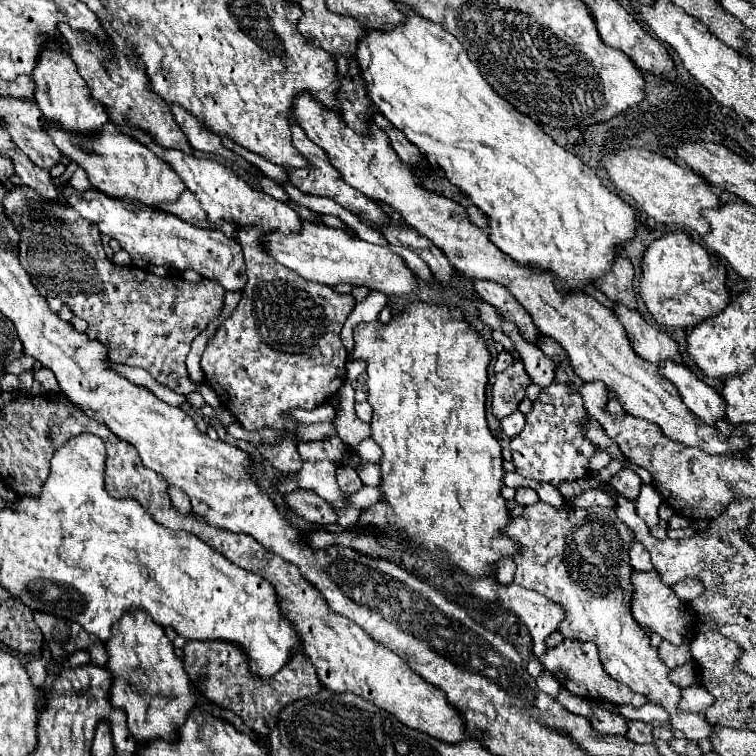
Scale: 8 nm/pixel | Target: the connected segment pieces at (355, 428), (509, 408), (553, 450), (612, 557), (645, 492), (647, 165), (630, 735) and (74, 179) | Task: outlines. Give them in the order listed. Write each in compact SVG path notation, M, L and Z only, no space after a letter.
M344 381L342 389L338 391L342 401L340 401L340 411L336 415L336 429L338 429L338 437L342 441L346 441L348 449L356 449L356 445L364 439L368 439L370 433L370 425L362 423L356 413L354 413L354 389L350 385L350 381Z
M514 361L508 369L496 375L492 387L492 413L496 419L504 419L518 411L518 403L524 399L524 389L530 385L530 377L524 371L522 361Z
M556 361L556 375L550 387L544 387L538 399L532 401L532 411L526 415L524 429L510 439L512 463L516 471L526 479L536 479L558 487L564 481L576 481L582 477L592 477L590 457L596 447L582 431L582 423L588 413L578 389L582 379L570 367L570 361Z
M542 501L524 507L524 513L510 521L506 529L502 529L506 537L518 541L522 545L522 553L516 563L516 575L514 583L518 583L524 589L532 589L546 599L562 605L566 617L562 625L558 625L558 631L572 641L592 641L596 643L600 651L600 659L604 665L604 671L614 677L616 681L628 685L632 691L646 695L652 703L660 703L666 707L666 711L672 715L670 723L674 729L682 731L686 739L698 741L710 737L710 723L704 719L704 715L698 713L678 713L676 705L680 701L680 687L670 683L668 679L668 667L658 657L658 651L650 647L650 637L640 629L640 625L634 621L630 613L630 597L634 593L634 585L630 581L632 577L632 565L630 565L630 545L634 543L632 529L622 523L612 507L590 507L590 509L554 509L552 505L546 505Z
M642 485L642 491L640 491L634 505L636 505L638 515L646 521L648 527L658 525L658 521L660 521L660 517L658 517L660 503L662 503L662 497L658 495L658 491L652 485Z
M624 149L616 155L602 157L604 167L618 191L632 197L636 205L646 211L652 219L660 223L674 223L678 227L706 235L710 231L708 221L700 215L704 209L718 209L720 199L712 193L712 187L694 171L680 167L668 157L644 151L644 149Z
M637 720L628 721L628 731L626 731L626 739L638 744L653 744L655 739L652 736L653 727L649 723Z
M78 167L73 176L68 180L68 182L76 189L76 191L86 191L88 189L93 189L92 185L88 181L87 175L81 167Z

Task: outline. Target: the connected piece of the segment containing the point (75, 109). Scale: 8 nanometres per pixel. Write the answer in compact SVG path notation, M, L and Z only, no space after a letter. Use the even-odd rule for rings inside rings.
M50 45L40 55L38 65L36 65L32 77L34 77L34 85L36 85L36 89L34 89L34 101L38 103L40 111L44 113L44 117L54 119L60 125L64 125L66 131L70 131L70 133L74 133L78 137L90 137L104 123L108 123L104 105L92 97L86 81L78 73L74 61L60 47L56 49L54 45Z

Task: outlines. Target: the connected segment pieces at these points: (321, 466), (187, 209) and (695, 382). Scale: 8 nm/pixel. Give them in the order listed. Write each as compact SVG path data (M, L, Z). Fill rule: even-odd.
M304 461L302 469L296 473L296 483L300 489L310 489L328 501L338 513L338 525L344 531L356 529L362 511L348 501L346 493L340 491L336 483L336 467L338 465L332 461Z
M186 189L174 203L162 203L158 205L162 211L168 211L172 215L182 217L184 221L190 219L198 219L198 221L206 221L206 211L200 207L198 199L194 197L194 193L190 189Z
M666 361L660 365L660 373L662 373L662 377L666 377L668 381L672 381L676 385L686 407L696 417L700 417L706 425L714 427L716 421L726 417L722 397L712 387L708 387L704 381L700 381L694 373L690 373L688 367Z

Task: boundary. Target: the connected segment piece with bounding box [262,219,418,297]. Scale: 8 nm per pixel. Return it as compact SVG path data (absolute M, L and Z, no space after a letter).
M300 219L300 223L302 229L298 233L284 235L280 231L268 231L262 237L262 245L270 253L270 257L276 263L296 271L300 277L324 285L338 285L338 283L364 285L372 291L380 291L384 295L398 295L398 297L418 289L414 271L408 269L404 261L388 247L366 243L358 237L350 237L344 229L328 227L324 223L312 223L306 219Z

